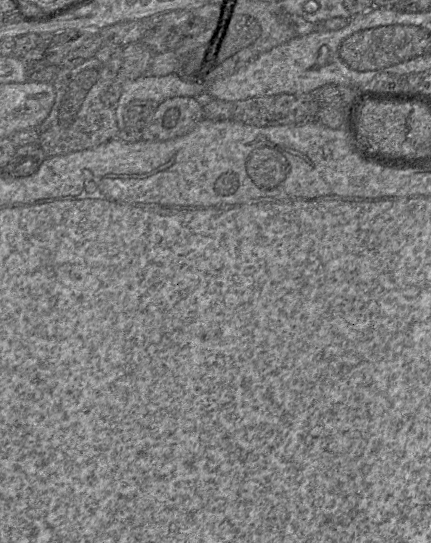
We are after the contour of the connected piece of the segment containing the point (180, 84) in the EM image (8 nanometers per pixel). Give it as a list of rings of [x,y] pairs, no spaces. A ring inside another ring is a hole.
[[[171,73],[165,76],[151,76],[151,75],[143,75],[137,79],[131,79],[131,80],[121,80],[121,87],[122,87],[122,92],[119,100],[117,101],[117,104],[114,108],[114,114],[115,114],[115,119],[117,122],[118,129],[121,130],[125,127],[124,121],[123,121],[123,111],[125,106],[130,103],[133,100],[149,100],[153,101],[157,104],[170,99],[174,97],[194,97],[197,99],[200,99],[202,103],[204,104],[204,101],[207,99],[213,99],[210,97],[207,97],[206,93],[206,85],[204,83],[194,83],[194,82],[189,82],[181,79],[177,74]]]

